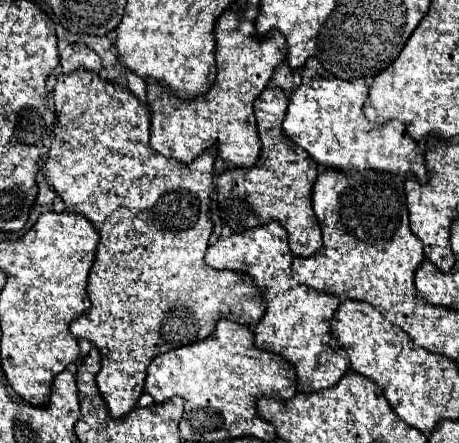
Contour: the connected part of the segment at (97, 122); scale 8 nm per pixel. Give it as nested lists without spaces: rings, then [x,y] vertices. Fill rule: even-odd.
[[[74,71],[70,75],[58,77],[58,83],[56,83],[56,87],[52,91],[52,97],[54,97],[56,127],[54,127],[54,139],[52,139],[48,157],[44,161],[40,161],[42,163],[42,173],[44,173],[46,181],[52,185],[54,193],[64,201],[66,211],[84,215],[88,221],[92,221],[94,229],[100,235],[100,243],[96,247],[96,259],[94,259],[94,265],[92,265],[90,277],[88,277],[88,297],[92,301],[92,307],[70,323],[70,333],[74,337],[82,337],[82,339],[92,341],[98,347],[98,351],[102,353],[102,369],[96,375],[96,385],[98,385],[98,389],[100,389],[100,393],[102,393],[102,397],[106,401],[110,417],[116,419],[116,417],[124,417],[126,413],[130,413],[136,407],[140,395],[144,393],[146,369],[148,369],[150,361],[156,355],[208,337],[218,319],[230,319],[234,323],[254,327],[264,315],[264,303],[256,295],[254,283],[252,283],[252,279],[248,275],[236,273],[236,271],[214,271],[214,269],[206,267],[206,263],[204,263],[204,253],[208,249],[208,239],[210,239],[210,233],[212,233],[212,223],[210,223],[210,217],[208,217],[208,209],[210,209],[210,193],[214,189],[214,183],[212,183],[212,177],[214,177],[214,169],[212,167],[214,167],[214,159],[216,159],[214,147],[206,149],[190,165],[182,165],[182,163],[178,163],[174,159],[158,155],[148,143],[150,141],[150,111],[148,111],[148,107],[142,105],[138,101],[138,97],[134,93],[130,93],[128,89],[124,89],[124,87],[120,87],[116,83],[104,81],[100,75],[96,75],[92,71]]]

